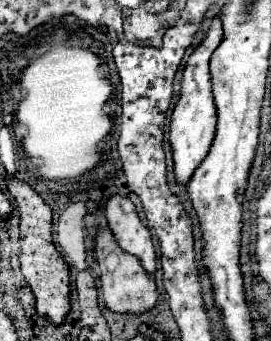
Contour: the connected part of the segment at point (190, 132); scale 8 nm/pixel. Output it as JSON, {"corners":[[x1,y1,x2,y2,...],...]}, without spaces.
{"corners":[[220,17,212,19,212,27,206,35,206,39,202,41,200,47,196,47,196,51,190,55,186,69,184,69,184,79,182,79,182,97,172,113,172,123,170,123,170,145,172,145,172,155,174,155,174,175,176,175,176,183,180,185,188,185,190,177,194,175,194,169,204,161,206,153,210,151,210,145,214,141,214,133,216,133,216,105,214,105,214,97,212,97,212,81,210,81,210,69,208,69,208,61,214,53,214,49,220,45,222,41,222,21]]}

